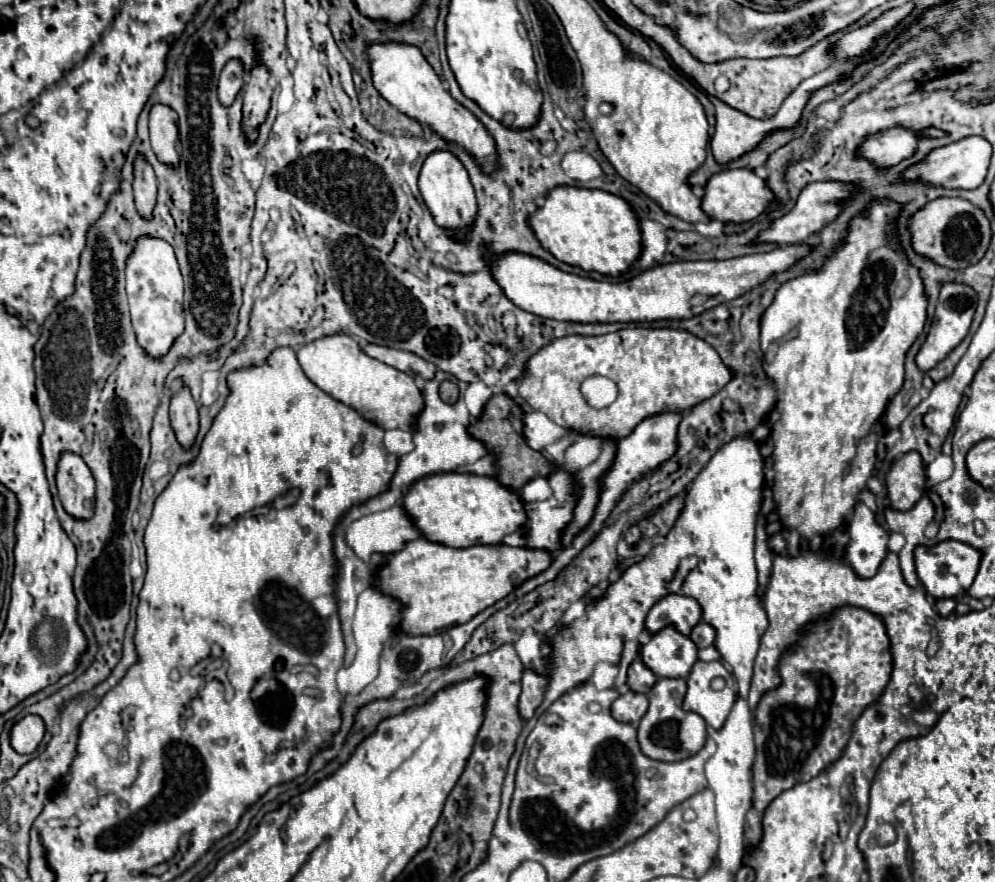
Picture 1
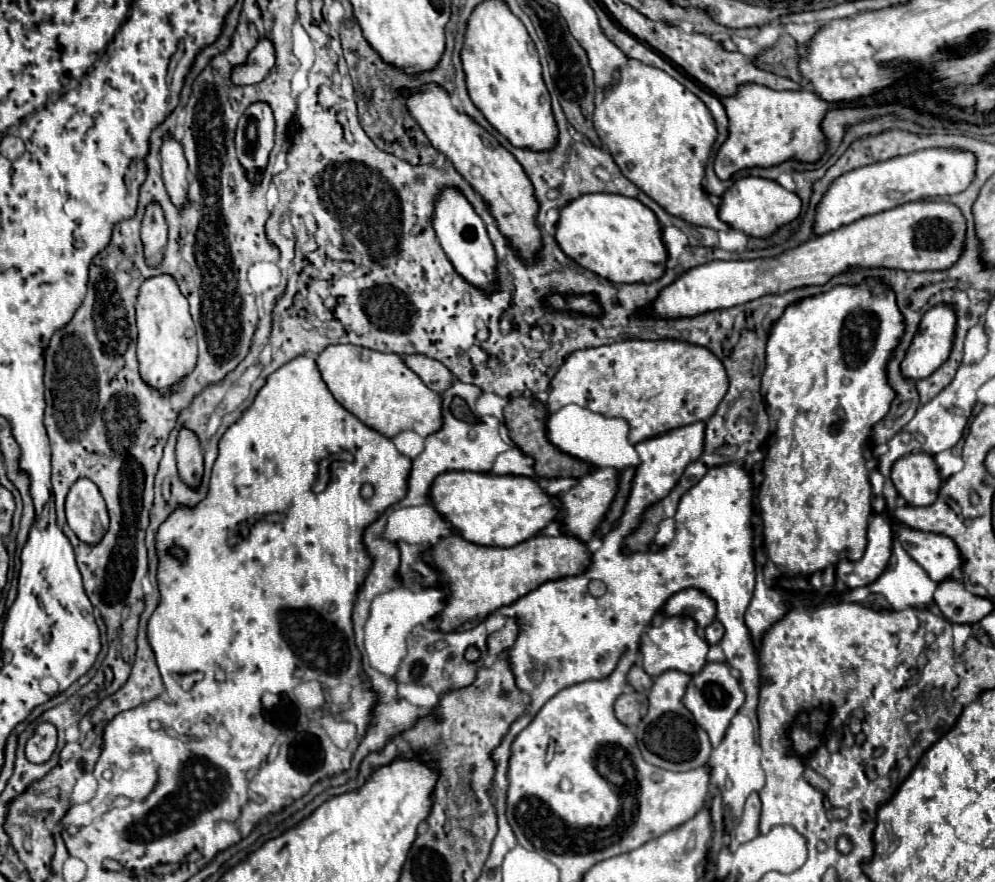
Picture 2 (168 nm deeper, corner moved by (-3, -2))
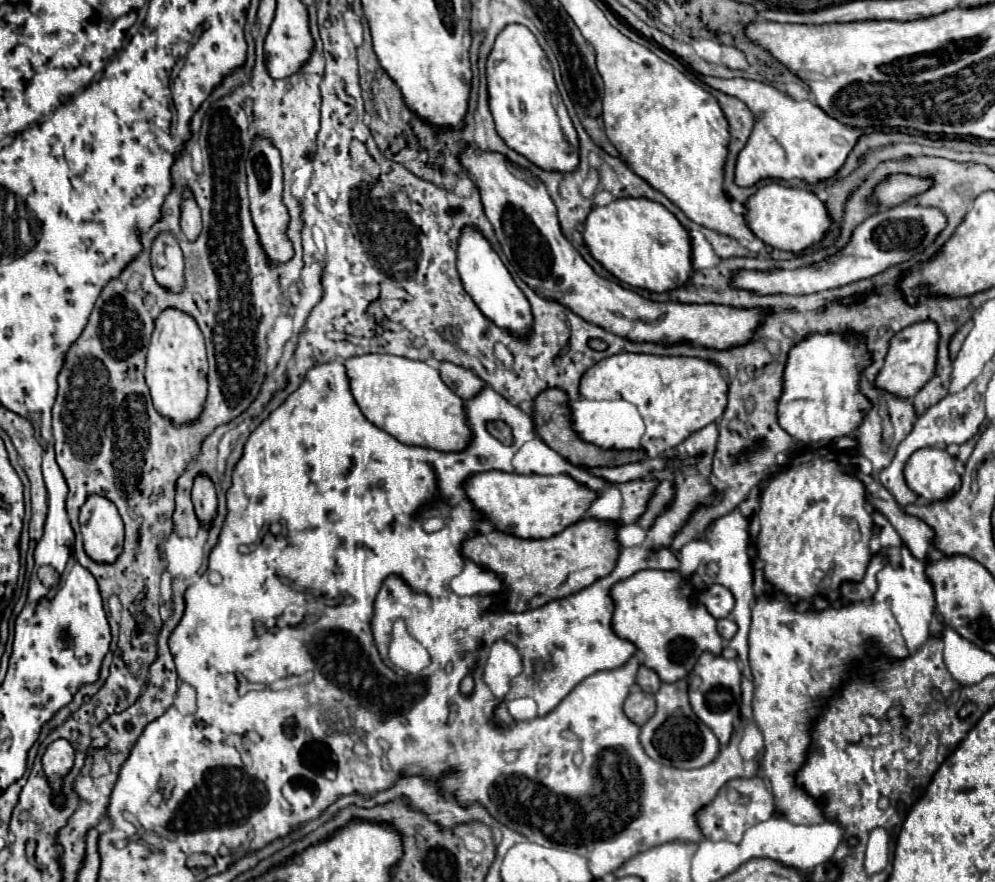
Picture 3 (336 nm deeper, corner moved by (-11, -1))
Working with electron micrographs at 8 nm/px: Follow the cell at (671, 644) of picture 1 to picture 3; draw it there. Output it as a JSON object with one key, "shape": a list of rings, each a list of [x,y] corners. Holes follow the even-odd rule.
{"shape":[[[639,570],[635,576],[611,586],[613,632],[633,642],[645,654],[645,666],[657,672],[661,682],[683,680],[703,652],[721,654],[723,650],[723,638],[715,628],[717,620],[693,598],[697,588],[707,586],[691,582],[679,570]]]}

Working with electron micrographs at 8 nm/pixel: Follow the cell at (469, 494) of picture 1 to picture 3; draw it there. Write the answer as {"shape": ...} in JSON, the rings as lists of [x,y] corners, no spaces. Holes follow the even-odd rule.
{"shape":[[[481,472],[465,482],[467,496],[479,512],[489,516],[497,530],[509,532],[519,538],[551,538],[567,526],[579,522],[583,514],[597,500],[597,492],[579,484],[567,474],[539,476],[539,474],[507,474],[507,472]]]}

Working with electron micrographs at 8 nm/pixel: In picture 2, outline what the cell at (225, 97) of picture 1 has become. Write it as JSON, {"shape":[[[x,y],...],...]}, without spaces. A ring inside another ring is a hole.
{"shape":[[[261,39],[257,47],[249,53],[247,61],[235,65],[231,71],[231,81],[235,85],[251,85],[265,79],[269,69],[275,65],[275,51],[269,39]]]}

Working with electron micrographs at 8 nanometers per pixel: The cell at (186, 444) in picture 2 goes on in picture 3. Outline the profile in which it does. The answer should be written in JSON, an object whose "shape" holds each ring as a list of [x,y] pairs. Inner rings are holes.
{"shape":[[[197,476],[195,478],[193,506],[195,506],[195,514],[201,522],[201,526],[205,530],[211,528],[211,524],[217,516],[217,496],[215,496],[215,486],[207,476]]]}

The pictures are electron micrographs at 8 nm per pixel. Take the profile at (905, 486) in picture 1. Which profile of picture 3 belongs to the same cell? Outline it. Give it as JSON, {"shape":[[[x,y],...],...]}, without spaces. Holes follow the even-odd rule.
{"shape":[[[919,448],[905,466],[907,486],[921,498],[935,502],[955,494],[961,476],[955,470],[955,458],[941,448]]]}

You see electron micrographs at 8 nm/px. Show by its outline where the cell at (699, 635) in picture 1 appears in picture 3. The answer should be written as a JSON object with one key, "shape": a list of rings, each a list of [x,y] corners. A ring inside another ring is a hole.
{"shape":[[[721,618],[721,620],[717,622],[717,630],[719,630],[719,634],[721,634],[725,640],[731,640],[731,638],[735,636],[735,632],[737,632],[737,624],[735,624],[731,618]]]}

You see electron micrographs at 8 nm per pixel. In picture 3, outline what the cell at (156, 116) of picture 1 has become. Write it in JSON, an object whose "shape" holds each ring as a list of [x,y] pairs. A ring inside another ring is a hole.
{"shape":[[[189,190],[185,192],[185,200],[181,204],[181,230],[187,236],[187,240],[191,240],[191,242],[195,242],[201,232],[201,212]]]}

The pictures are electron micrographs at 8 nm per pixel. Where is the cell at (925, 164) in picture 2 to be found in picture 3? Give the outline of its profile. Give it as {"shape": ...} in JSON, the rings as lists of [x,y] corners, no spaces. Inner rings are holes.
{"shape":[[[899,174],[899,176],[893,176],[885,182],[881,182],[875,188],[875,198],[883,208],[891,208],[891,206],[911,200],[913,196],[925,192],[931,186],[933,186],[933,182],[929,178],[915,178],[915,176]]]}

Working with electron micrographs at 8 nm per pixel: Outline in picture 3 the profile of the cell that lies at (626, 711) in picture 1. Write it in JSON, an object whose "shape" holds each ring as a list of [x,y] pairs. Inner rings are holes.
{"shape":[[[633,692],[625,700],[625,714],[637,726],[643,726],[655,714],[655,696],[647,692]]]}

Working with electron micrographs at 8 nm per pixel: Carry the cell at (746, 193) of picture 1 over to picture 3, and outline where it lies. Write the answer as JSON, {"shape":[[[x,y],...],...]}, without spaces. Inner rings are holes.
{"shape":[[[767,184],[759,188],[745,204],[747,208],[747,226],[753,234],[763,240],[767,246],[777,250],[787,250],[793,254],[801,254],[803,250],[811,248],[819,240],[825,238],[831,226],[831,214],[827,206],[809,190],[805,188],[791,188],[781,184]]]}

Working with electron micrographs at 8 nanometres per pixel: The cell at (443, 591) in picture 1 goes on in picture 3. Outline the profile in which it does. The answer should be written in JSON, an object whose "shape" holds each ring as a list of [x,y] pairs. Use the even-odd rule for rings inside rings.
{"shape":[[[587,518],[571,524],[565,528],[561,534],[551,536],[551,538],[541,538],[541,540],[525,540],[517,538],[507,532],[489,532],[489,534],[475,534],[463,542],[463,556],[469,558],[475,564],[481,564],[489,570],[493,570],[505,584],[505,594],[507,594],[507,604],[505,608],[511,612],[525,612],[531,608],[539,608],[551,600],[561,600],[563,596],[571,596],[587,586],[591,586],[595,580],[607,576],[619,558],[619,538],[617,538],[617,528],[609,520],[597,520],[597,518]]]}

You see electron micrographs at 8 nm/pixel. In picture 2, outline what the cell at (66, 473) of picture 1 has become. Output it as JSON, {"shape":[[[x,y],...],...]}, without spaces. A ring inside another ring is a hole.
{"shape":[[[85,477],[71,485],[65,501],[65,513],[67,523],[75,531],[75,535],[89,545],[97,543],[107,531],[109,517],[105,501],[97,485],[93,481],[87,481]]]}

